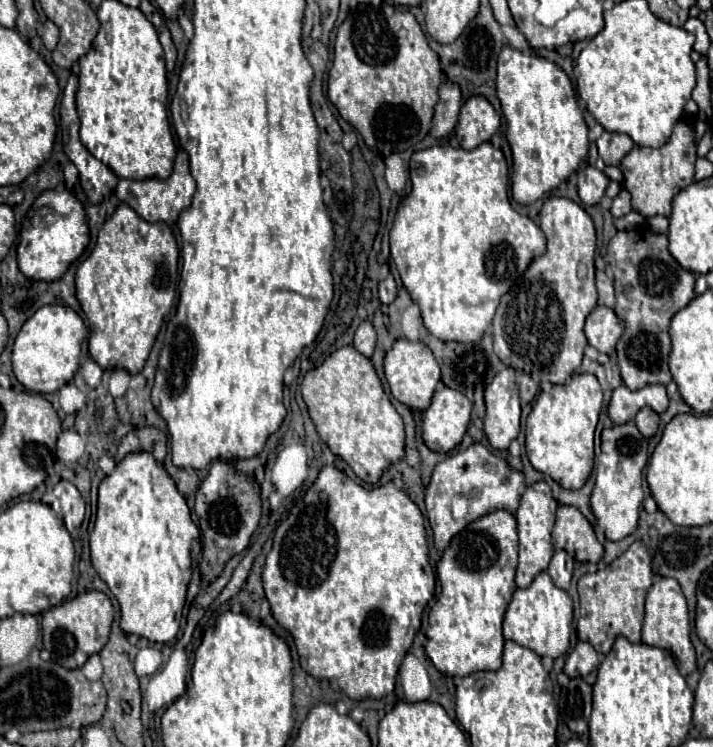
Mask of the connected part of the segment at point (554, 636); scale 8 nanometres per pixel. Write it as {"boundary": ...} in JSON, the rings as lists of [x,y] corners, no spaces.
{"boundary":[[[543,571],[531,583],[529,589],[517,589],[505,611],[503,619],[503,637],[515,641],[523,647],[529,647],[539,657],[561,657],[569,649],[569,631],[573,621],[573,601],[571,597],[553,585],[549,575]]]}

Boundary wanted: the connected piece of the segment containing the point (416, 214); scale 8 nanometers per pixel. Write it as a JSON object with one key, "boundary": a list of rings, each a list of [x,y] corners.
{"boundary":[[[481,143],[479,147],[465,151],[465,149],[453,149],[453,147],[429,147],[423,151],[415,151],[411,157],[411,195],[407,199],[403,199],[401,207],[397,209],[397,217],[391,229],[391,259],[397,265],[397,271],[401,275],[403,287],[407,289],[407,293],[411,295],[413,303],[419,305],[421,309],[421,317],[423,323],[427,327],[427,331],[431,335],[435,335],[437,339],[449,343],[477,343],[485,329],[491,325],[491,319],[495,315],[495,309],[499,305],[499,299],[511,289],[511,285],[527,271],[527,267],[531,265],[531,261],[547,251],[547,241],[543,231],[525,215],[519,215],[511,203],[509,203],[509,169],[507,169],[507,161],[499,149],[495,149],[491,143]]]}

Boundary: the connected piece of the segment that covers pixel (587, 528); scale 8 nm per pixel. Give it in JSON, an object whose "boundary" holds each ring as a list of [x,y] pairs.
{"boundary":[[[561,505],[557,509],[551,539],[555,549],[567,551],[581,563],[599,563],[603,559],[603,545],[597,541],[591,523],[575,507]]]}

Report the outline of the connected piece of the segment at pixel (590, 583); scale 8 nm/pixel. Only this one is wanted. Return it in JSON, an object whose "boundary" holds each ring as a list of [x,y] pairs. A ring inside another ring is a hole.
{"boundary":[[[641,541],[629,545],[629,549],[617,557],[605,569],[583,575],[579,579],[579,611],[581,617],[577,621],[577,635],[581,641],[595,647],[597,653],[607,655],[617,637],[627,637],[631,643],[641,641],[641,625],[643,625],[643,605],[649,587],[653,585],[651,559]]]}

